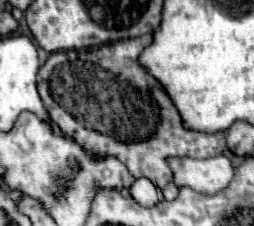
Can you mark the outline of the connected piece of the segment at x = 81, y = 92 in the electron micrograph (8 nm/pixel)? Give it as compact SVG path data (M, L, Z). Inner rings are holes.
M149 34L133 40L121 40L117 48L115 42L111 42L89 52L55 52L39 70L37 88L51 120L65 136L77 140L77 144L97 156L97 160L113 156L127 166L133 178L145 176L159 188L165 188L173 180L173 170L167 164L169 158L219 156L227 152L227 144L225 132L205 134L183 126L183 120L163 86L137 62L143 48L151 42L153 36ZM115 50L117 56L125 60L123 74L129 78L115 78Z

